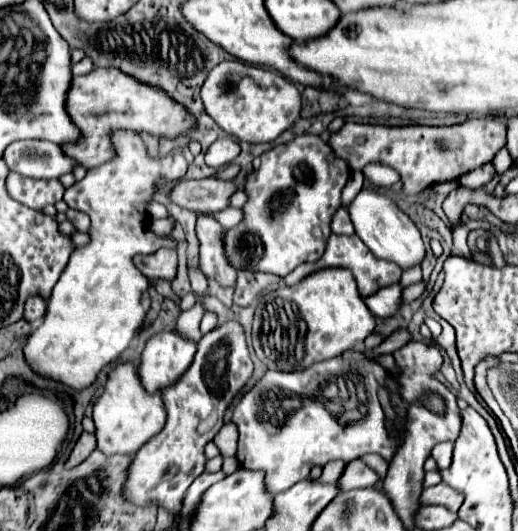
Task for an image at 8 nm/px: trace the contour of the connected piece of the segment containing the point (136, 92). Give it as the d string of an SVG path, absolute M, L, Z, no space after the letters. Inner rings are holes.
M96 68L86 76L74 76L66 94L66 110L72 124L80 130L80 140L74 144L60 144L68 158L74 158L84 168L96 168L112 158L112 142L108 140L112 130L136 130L164 138L174 138L188 132L192 116L180 108L174 100L168 100L158 88L138 84L132 76L124 76L114 68Z

